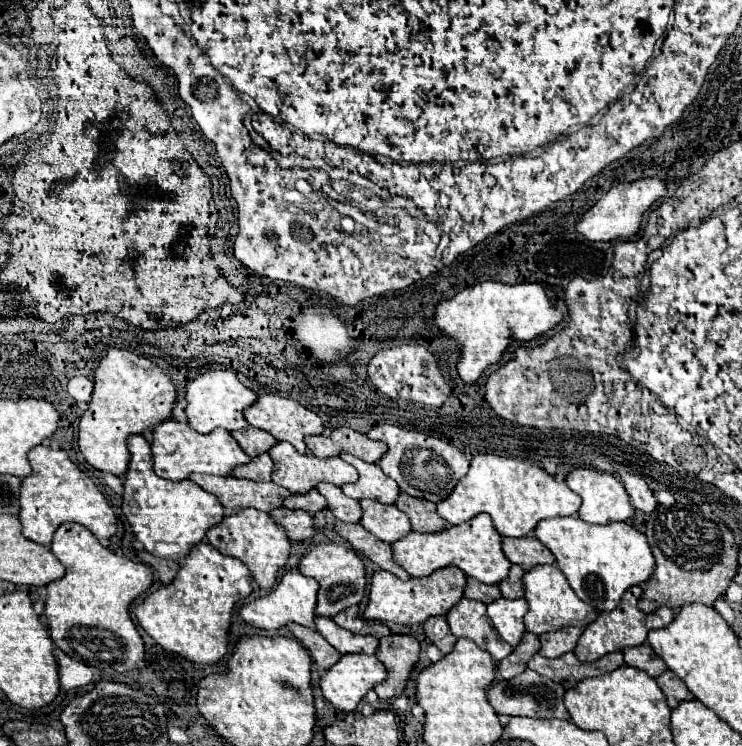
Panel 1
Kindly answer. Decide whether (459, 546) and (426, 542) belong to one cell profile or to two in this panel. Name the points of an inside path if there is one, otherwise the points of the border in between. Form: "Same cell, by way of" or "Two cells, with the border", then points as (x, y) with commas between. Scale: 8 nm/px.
Same cell, by way of (443, 543)

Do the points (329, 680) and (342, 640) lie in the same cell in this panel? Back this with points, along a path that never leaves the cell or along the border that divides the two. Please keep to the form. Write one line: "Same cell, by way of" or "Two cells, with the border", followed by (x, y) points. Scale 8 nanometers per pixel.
Two cells, with the border (342, 654), (375, 654)

